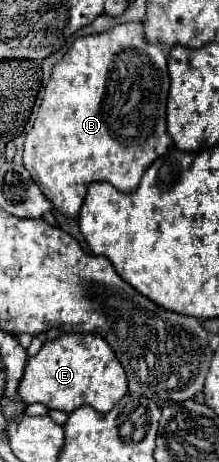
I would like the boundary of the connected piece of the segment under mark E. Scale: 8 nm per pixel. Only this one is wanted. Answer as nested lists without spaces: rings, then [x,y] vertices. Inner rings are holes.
[[[69,333],[45,341],[41,351],[27,359],[17,393],[27,405],[43,403],[49,409],[65,413],[89,405],[105,413],[127,393],[127,379],[121,363],[117,363],[117,357],[101,337],[93,333]]]

